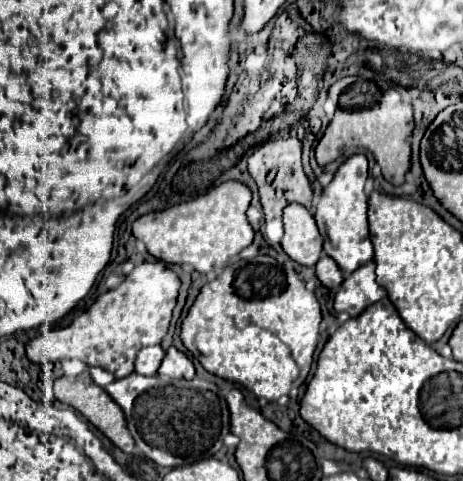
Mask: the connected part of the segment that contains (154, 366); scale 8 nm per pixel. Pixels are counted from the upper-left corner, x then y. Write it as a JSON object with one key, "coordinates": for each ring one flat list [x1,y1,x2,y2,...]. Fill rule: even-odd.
{"coordinates":[[146,346,138,352,136,362,134,362,134,370,142,376,152,376,158,372,162,358,164,358,164,350,160,346]]}

